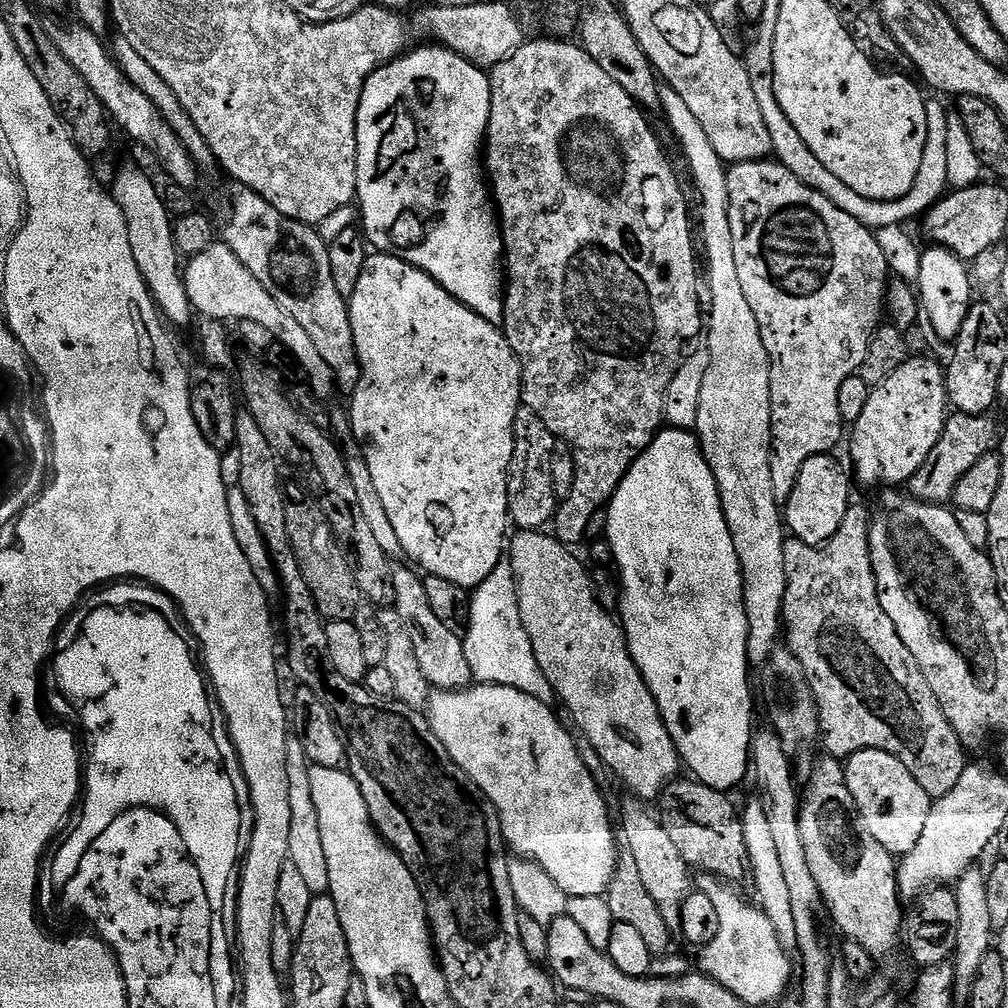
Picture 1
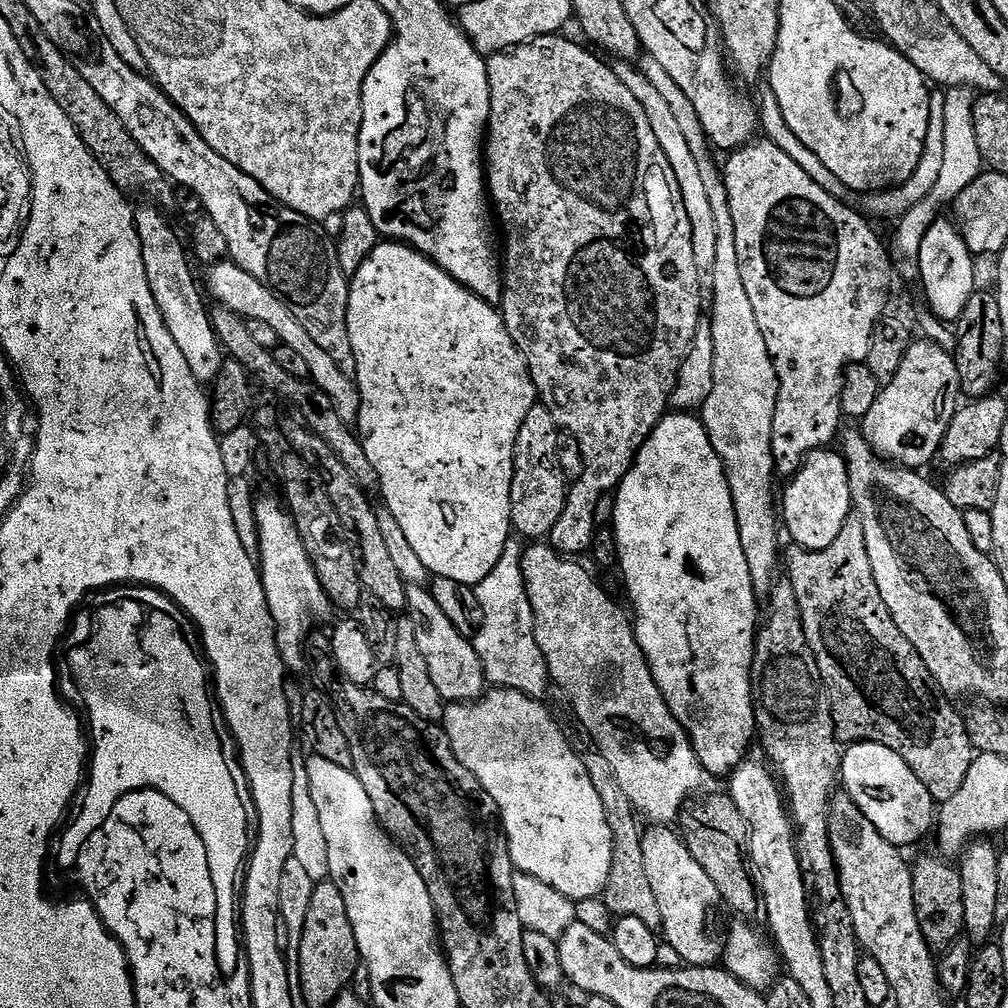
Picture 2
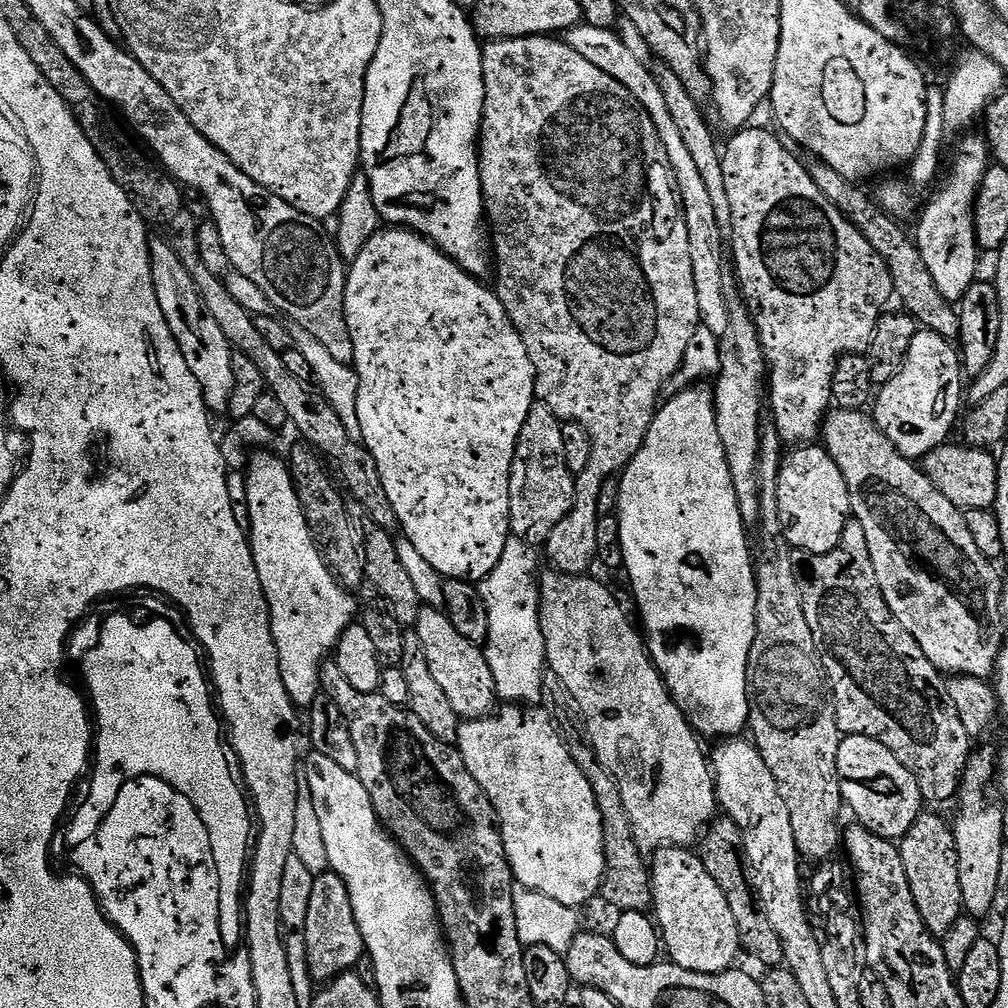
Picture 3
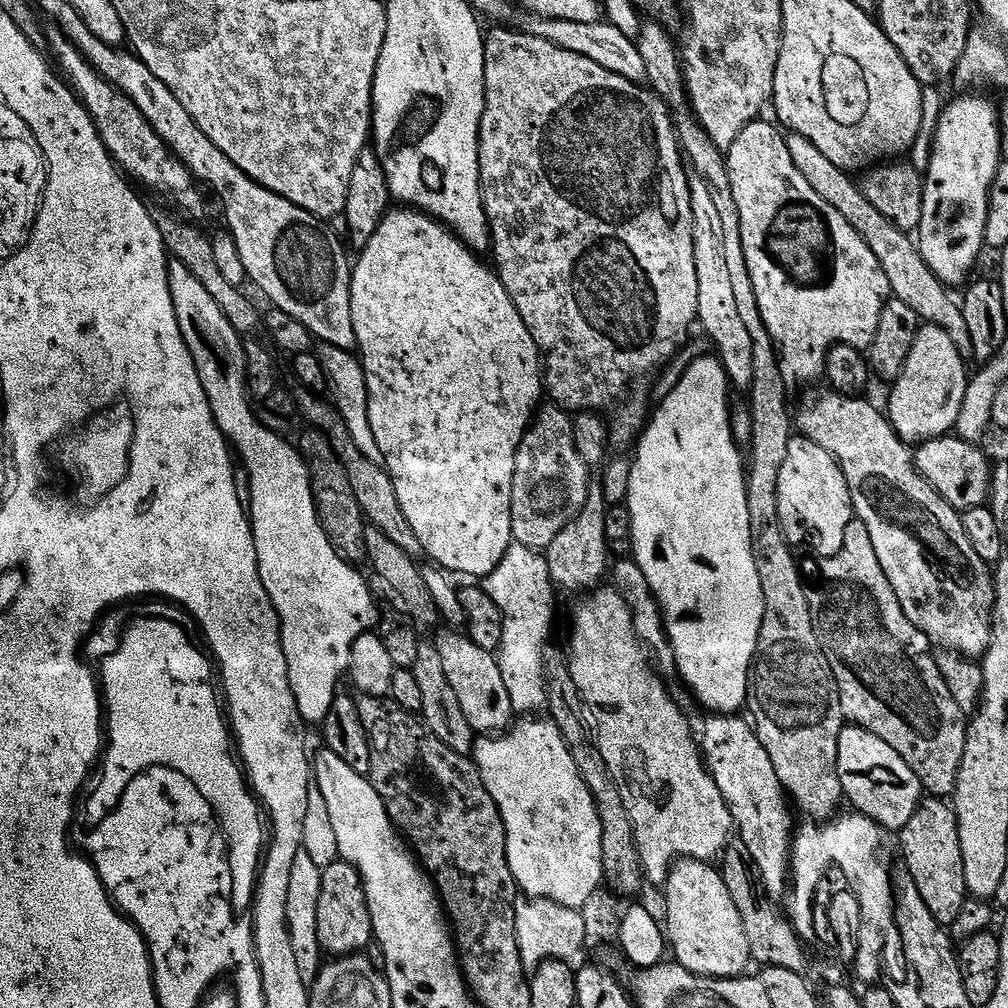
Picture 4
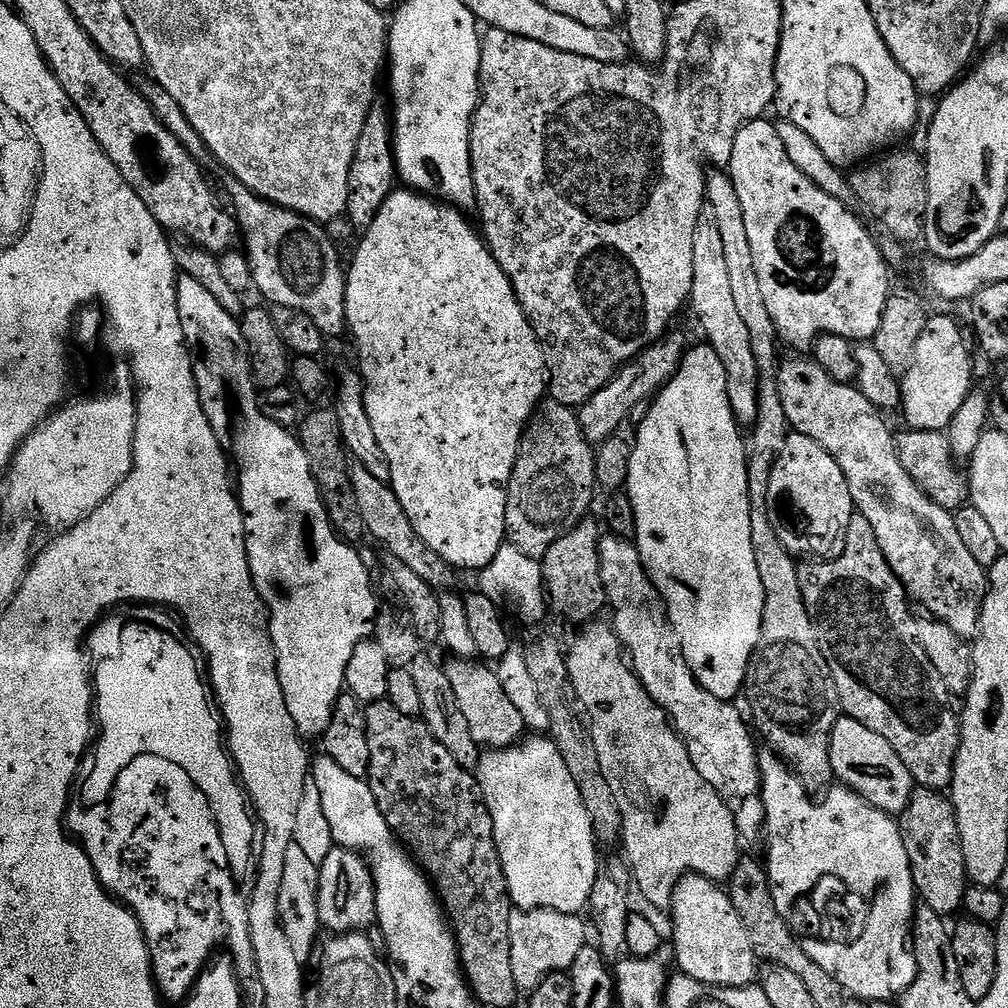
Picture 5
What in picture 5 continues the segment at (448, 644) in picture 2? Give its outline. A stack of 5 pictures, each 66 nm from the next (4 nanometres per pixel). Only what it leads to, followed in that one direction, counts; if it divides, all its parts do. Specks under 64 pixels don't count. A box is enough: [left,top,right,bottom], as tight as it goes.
[446,658,526,750]

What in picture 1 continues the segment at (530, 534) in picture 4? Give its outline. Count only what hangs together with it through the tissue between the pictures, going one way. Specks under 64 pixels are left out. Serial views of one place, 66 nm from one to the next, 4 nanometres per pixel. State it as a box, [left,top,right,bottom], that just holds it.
[508,411,558,530]

